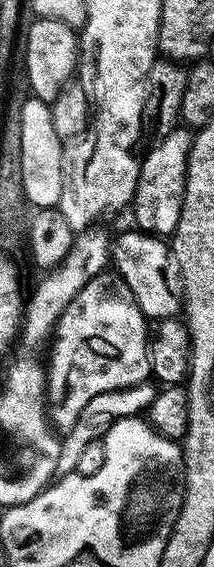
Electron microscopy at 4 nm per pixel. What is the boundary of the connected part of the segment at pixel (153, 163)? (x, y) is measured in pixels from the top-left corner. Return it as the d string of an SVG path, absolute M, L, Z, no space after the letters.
M176 126L174 131L162 136L159 144L148 153L139 167L139 180L133 183L134 226L142 232L160 237L170 237L177 229L187 180L187 158L191 152L192 132L186 126Z

